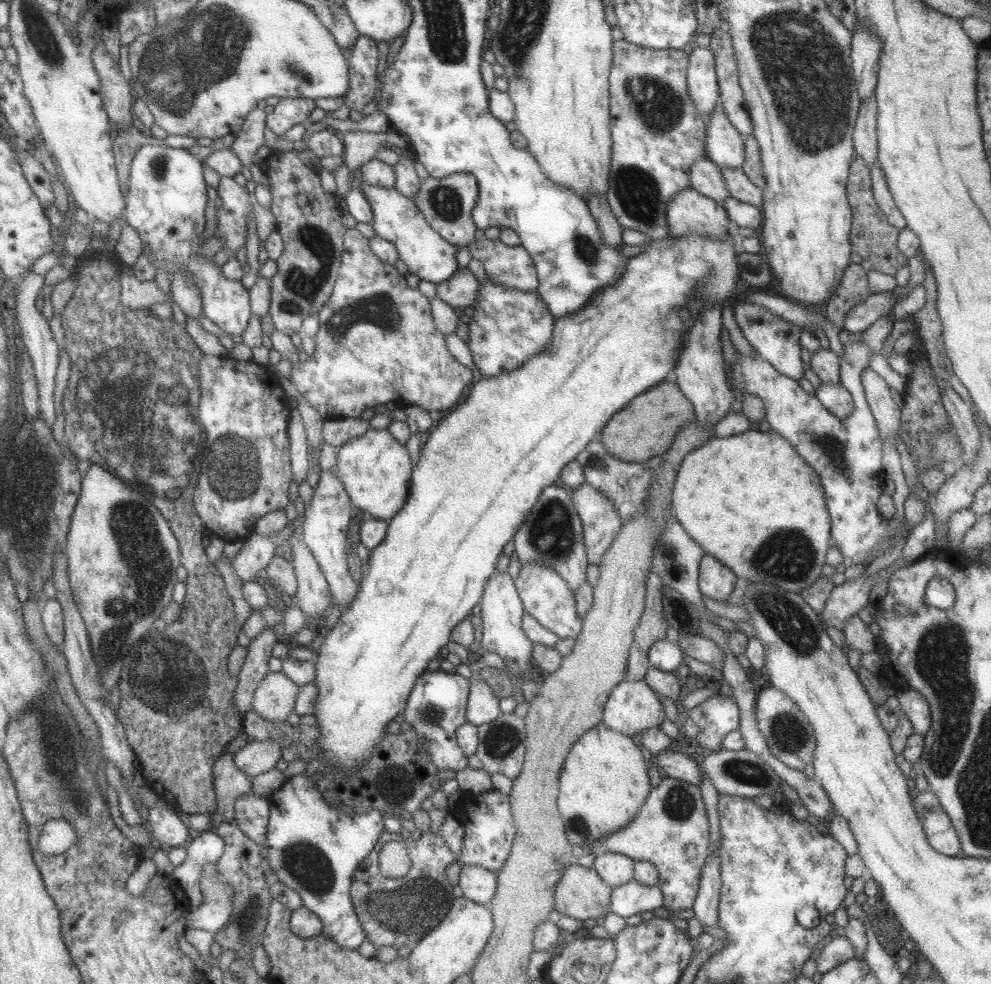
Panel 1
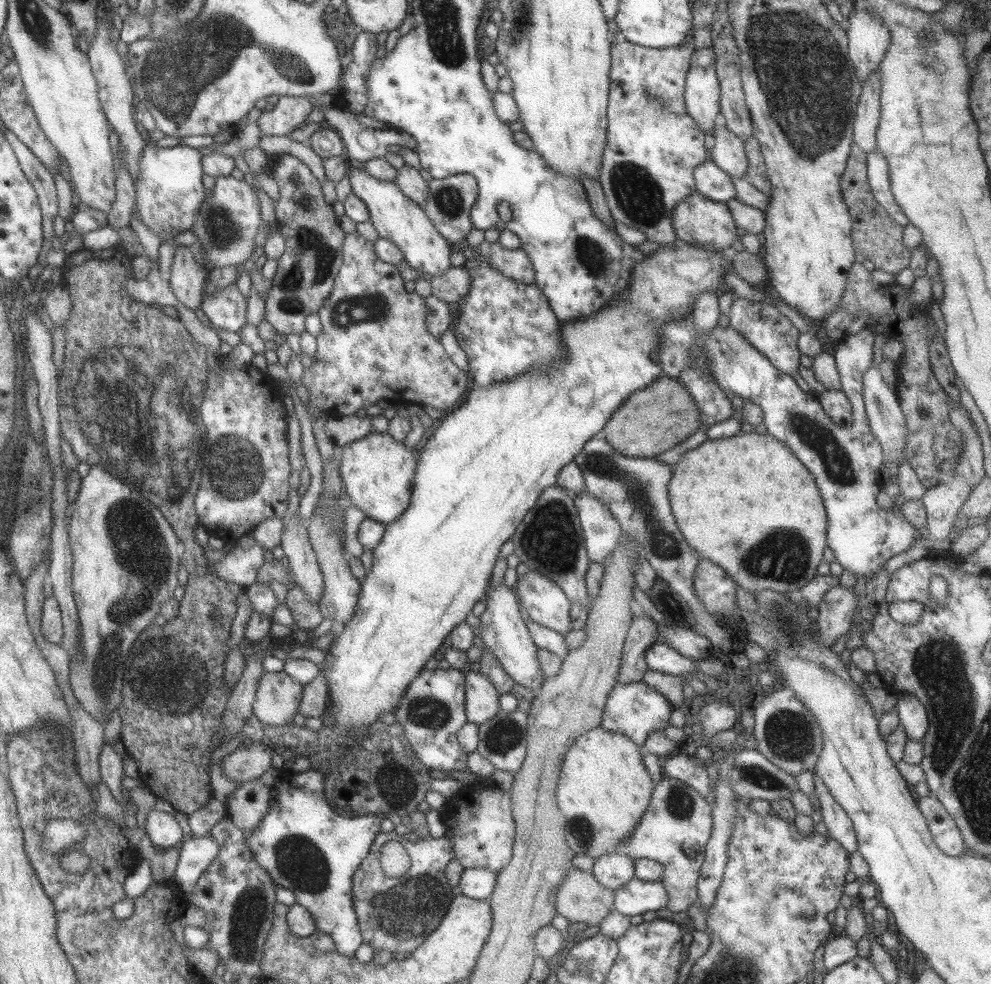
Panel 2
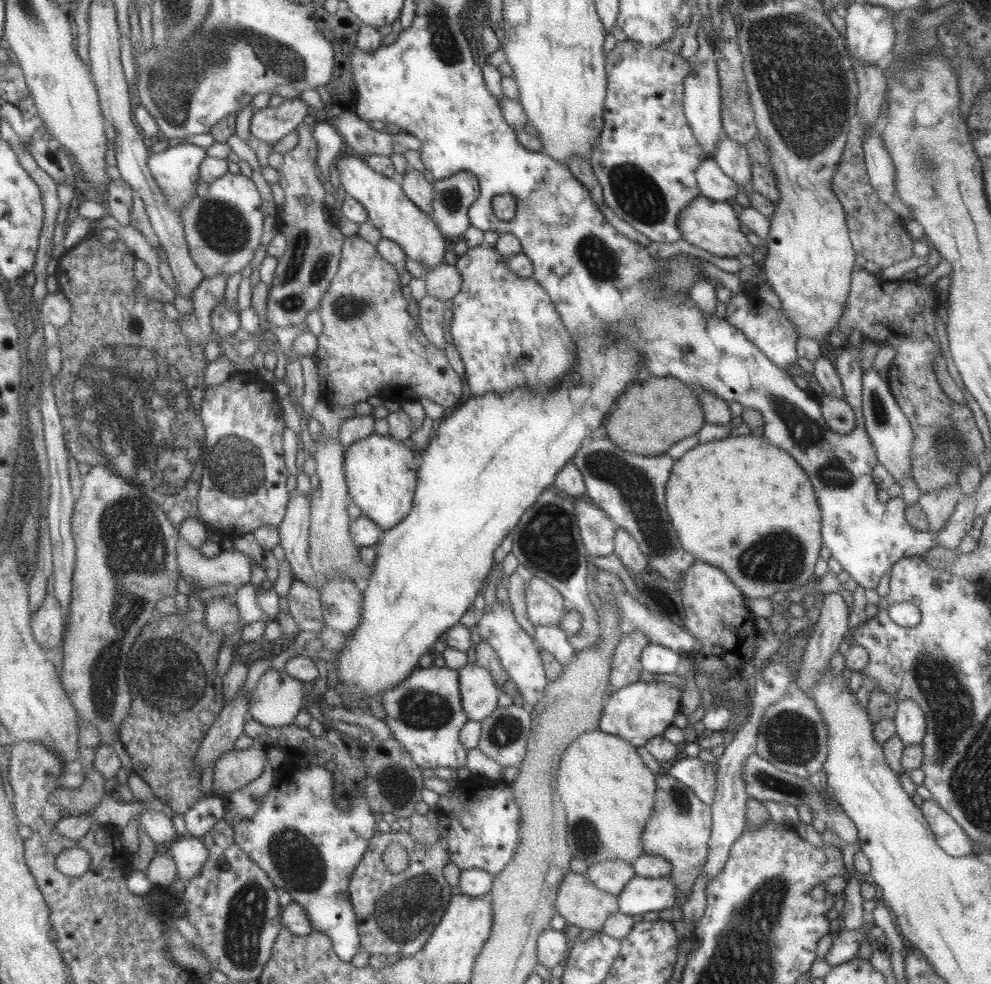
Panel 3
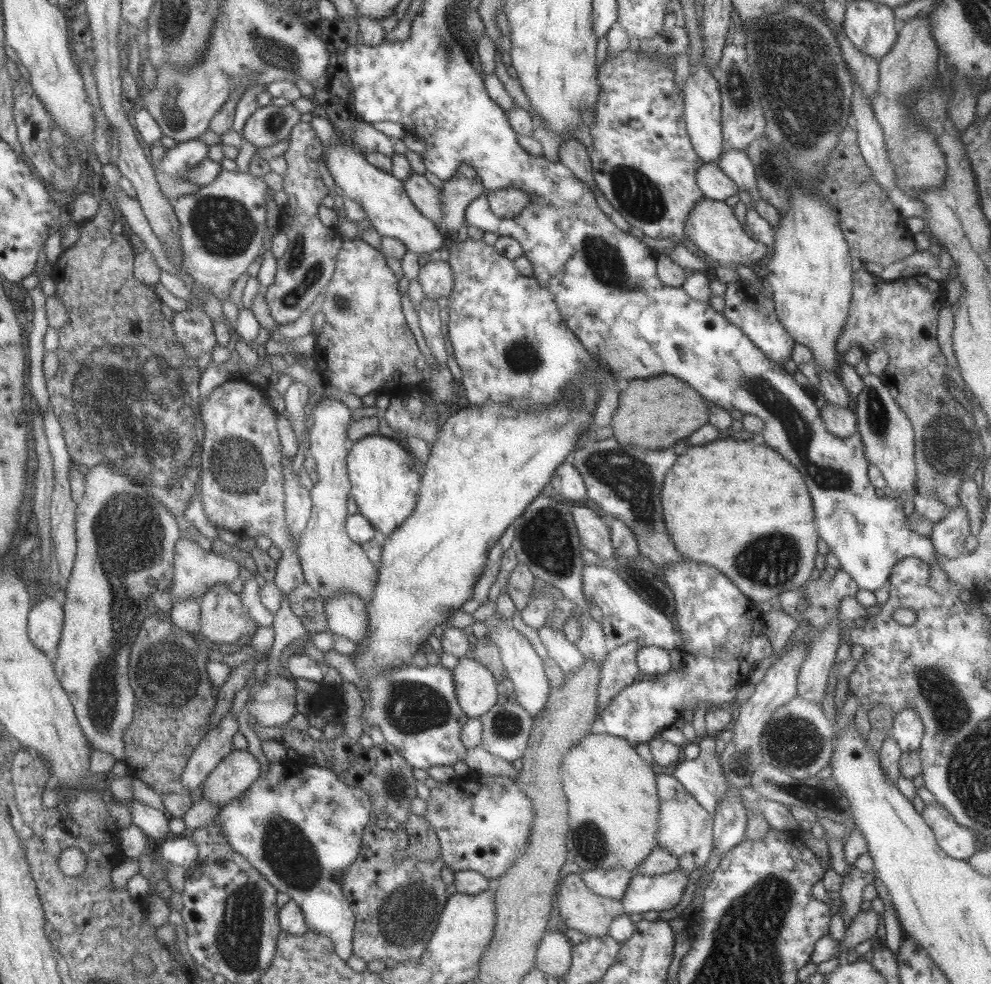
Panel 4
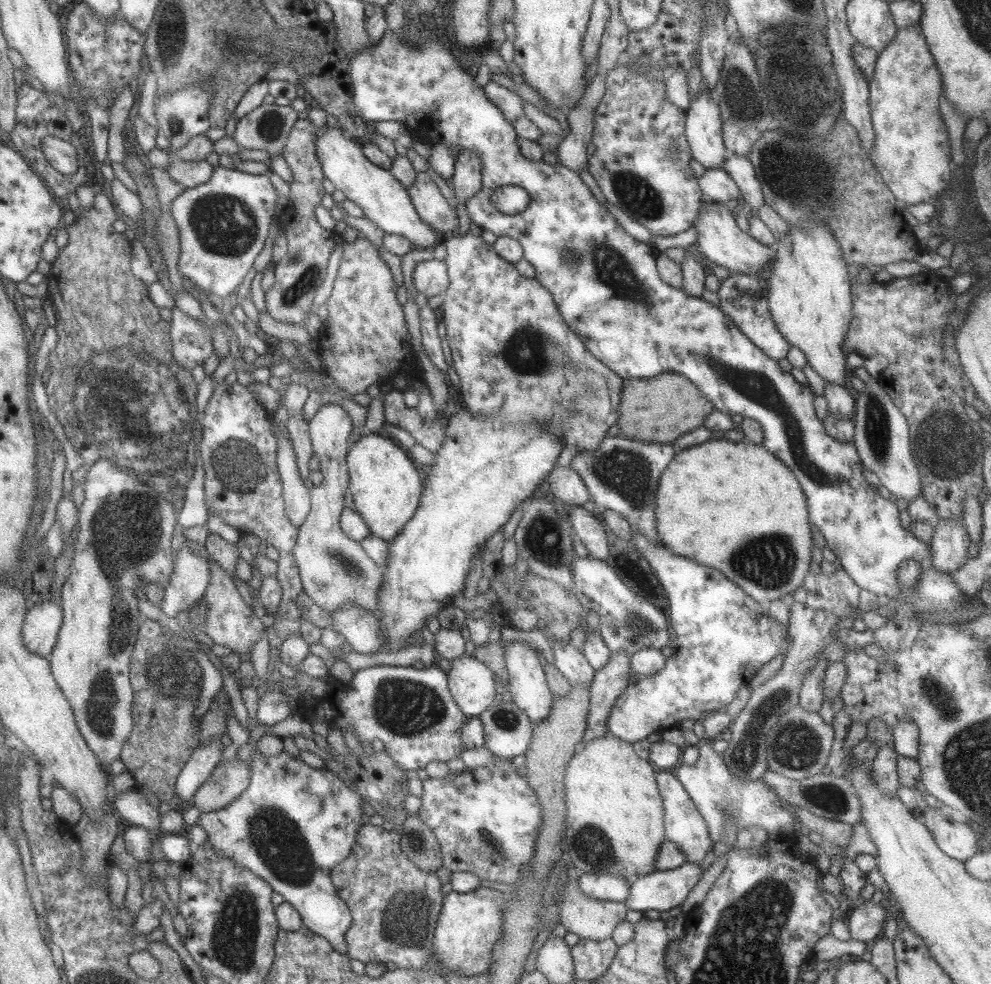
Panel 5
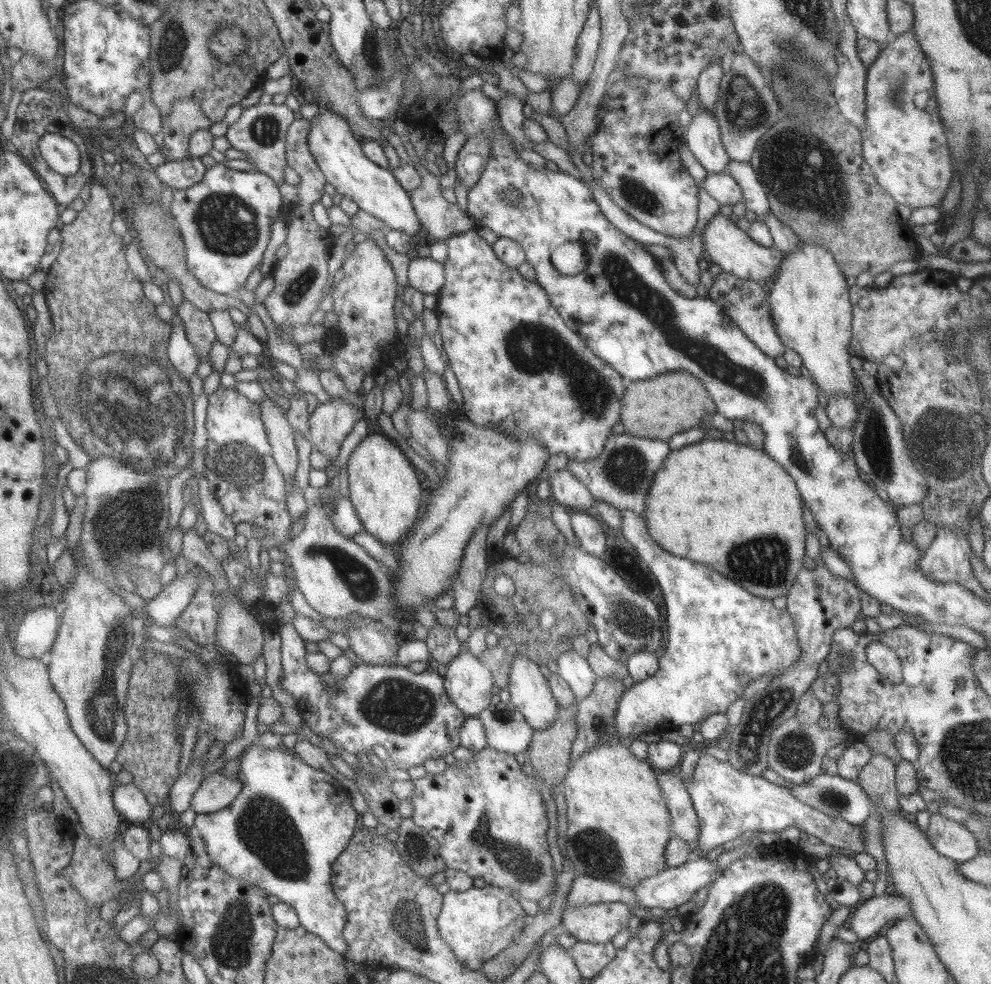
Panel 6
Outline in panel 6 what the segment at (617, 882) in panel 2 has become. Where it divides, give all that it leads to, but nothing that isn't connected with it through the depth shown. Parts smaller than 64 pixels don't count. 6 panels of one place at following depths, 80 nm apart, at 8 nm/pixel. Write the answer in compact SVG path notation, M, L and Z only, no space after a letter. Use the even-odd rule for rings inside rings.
M578 874L565 895L565 906L589 906L597 903L623 903L638 912L638 898L630 888L623 888L609 878Z

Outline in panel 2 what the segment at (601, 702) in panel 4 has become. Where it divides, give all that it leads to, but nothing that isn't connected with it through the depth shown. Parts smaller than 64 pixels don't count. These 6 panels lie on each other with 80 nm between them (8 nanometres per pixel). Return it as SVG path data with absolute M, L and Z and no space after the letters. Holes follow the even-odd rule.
M635 612L633 620L629 624L625 644L623 644L617 683L627 684L641 680L644 672L648 669L644 654L649 646L656 643L657 627L657 624L644 612Z

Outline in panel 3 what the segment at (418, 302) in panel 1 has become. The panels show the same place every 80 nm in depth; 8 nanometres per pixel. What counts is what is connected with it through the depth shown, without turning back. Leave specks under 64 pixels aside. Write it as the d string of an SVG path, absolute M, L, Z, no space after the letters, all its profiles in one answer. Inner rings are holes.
M358 235L344 238L337 272L317 306L322 331L316 336L317 348L313 361L317 368L321 400L351 410L355 402L365 402L369 396L400 404L417 401L418 396L422 396L443 409L458 405L457 400L463 392L460 384L463 377L451 369L444 353L435 348L411 321L405 304L415 301L405 300L400 288L393 265L377 254L375 245L365 242Z

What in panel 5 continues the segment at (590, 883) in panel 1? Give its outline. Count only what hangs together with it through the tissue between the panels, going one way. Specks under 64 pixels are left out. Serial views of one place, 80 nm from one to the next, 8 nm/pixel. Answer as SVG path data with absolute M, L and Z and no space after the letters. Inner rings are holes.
M569 868L569 870L569 875L567 875L569 878L565 883L566 893L564 894L564 899L561 900L558 914L560 924L564 926L566 932L573 932L579 939L605 940L610 938L617 924L625 920L625 912L628 910L625 903L587 898L577 888L576 880L579 871L575 868Z

